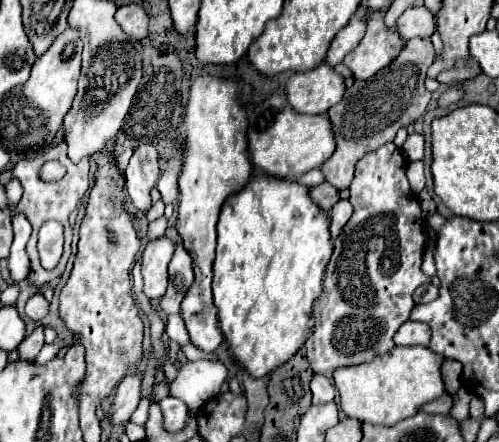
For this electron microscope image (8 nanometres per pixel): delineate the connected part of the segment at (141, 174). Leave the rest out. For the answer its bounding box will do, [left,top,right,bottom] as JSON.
[124,144,162,214]

